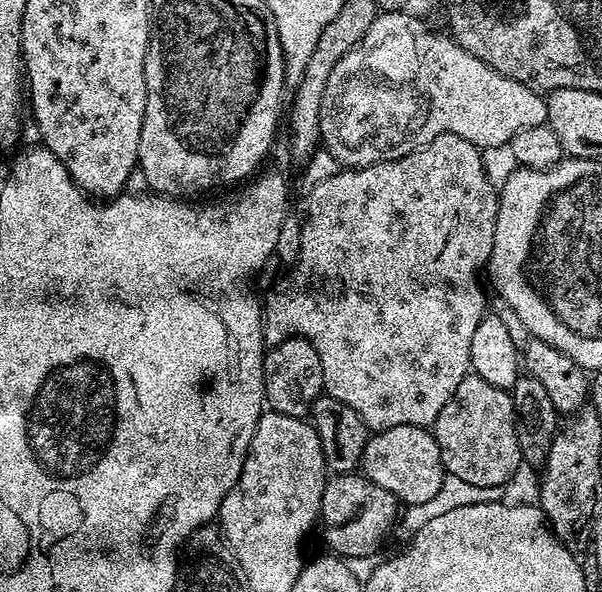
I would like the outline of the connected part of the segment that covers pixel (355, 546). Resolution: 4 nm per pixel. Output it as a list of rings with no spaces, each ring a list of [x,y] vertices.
[[[334,474],[327,479],[324,486],[324,494],[320,502],[317,523],[322,524],[322,540],[327,544],[329,551],[339,558],[351,560],[361,556],[373,557],[373,552],[386,540],[390,527],[395,527],[400,516],[400,501],[388,490],[376,486],[371,480],[361,474]]]

